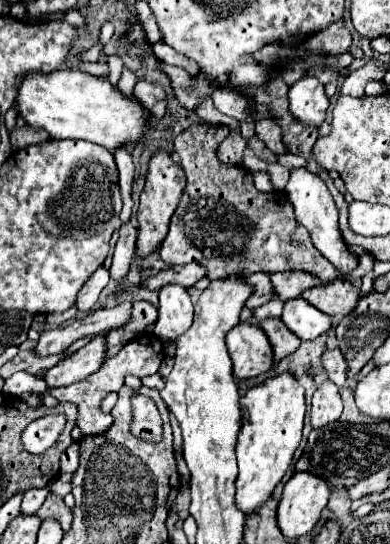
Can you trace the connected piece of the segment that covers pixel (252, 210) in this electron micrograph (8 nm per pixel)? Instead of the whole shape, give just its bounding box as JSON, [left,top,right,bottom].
[161,126,373,284]

